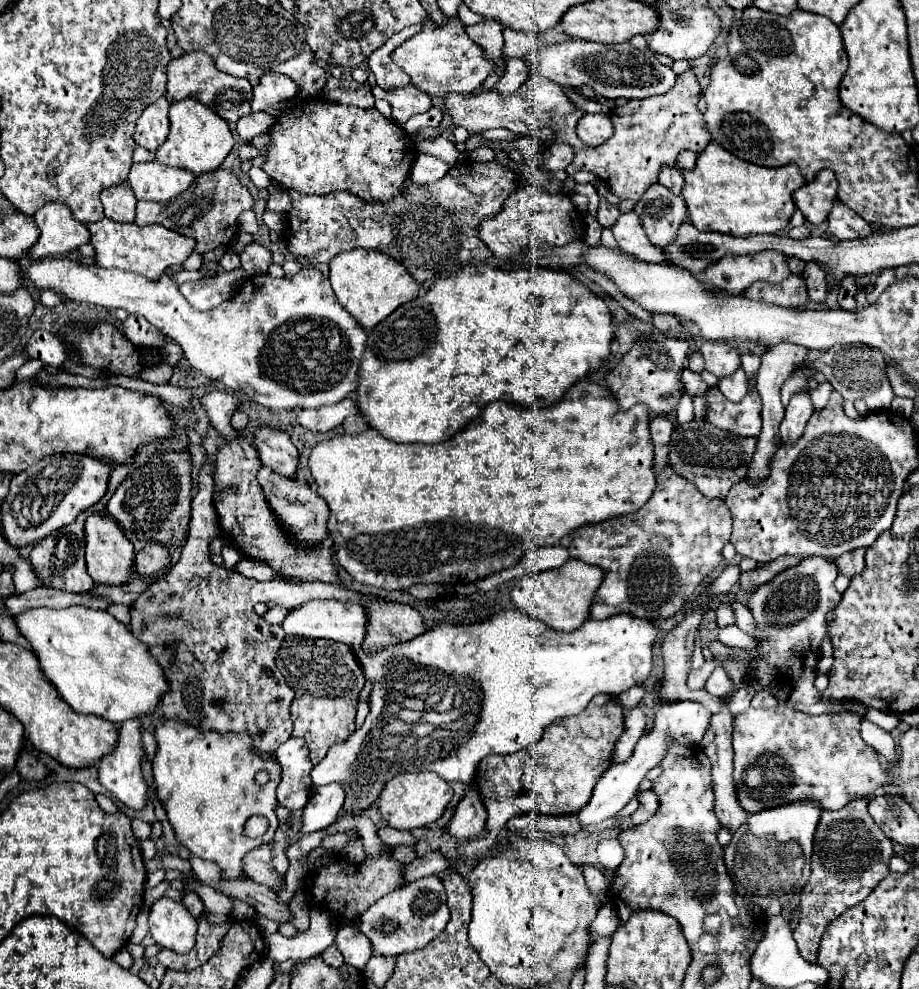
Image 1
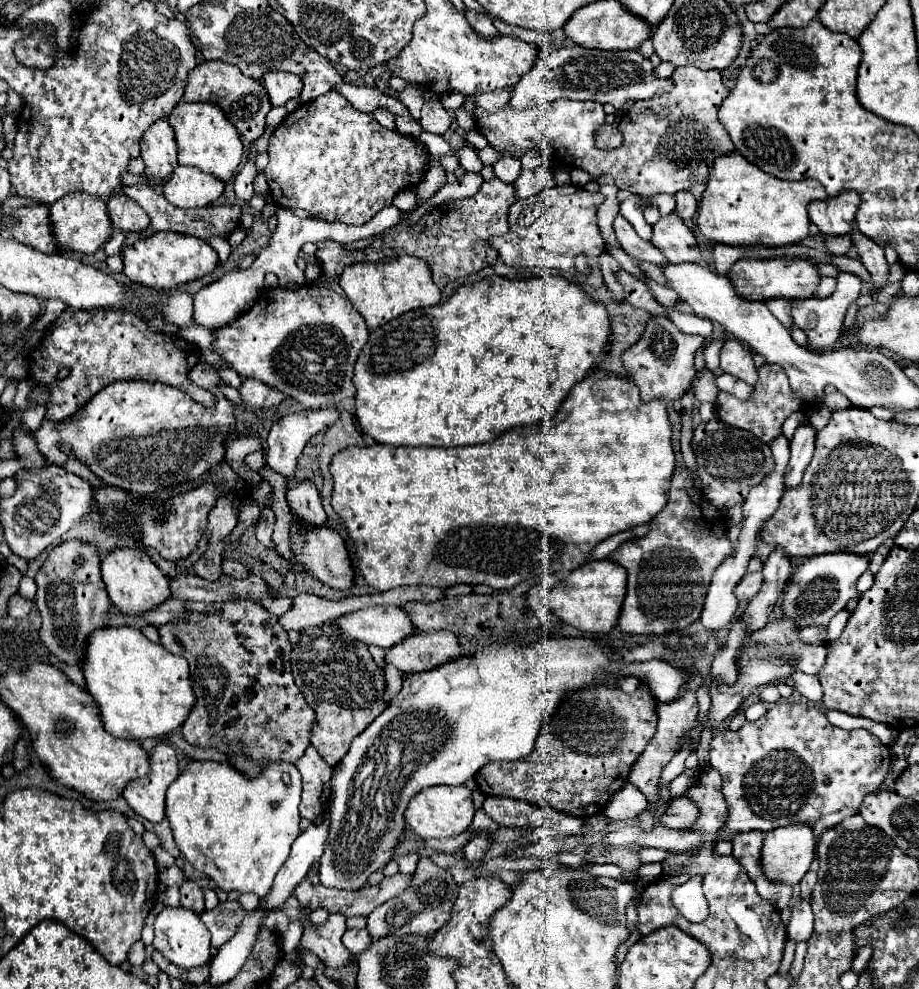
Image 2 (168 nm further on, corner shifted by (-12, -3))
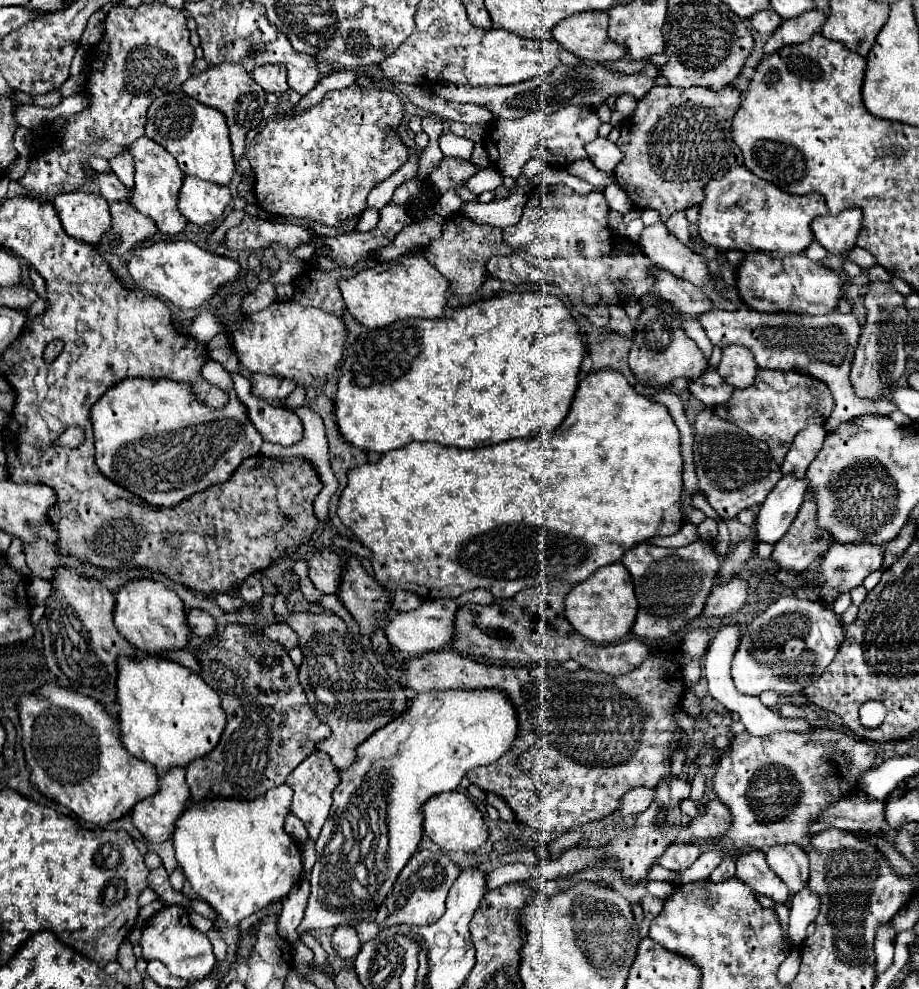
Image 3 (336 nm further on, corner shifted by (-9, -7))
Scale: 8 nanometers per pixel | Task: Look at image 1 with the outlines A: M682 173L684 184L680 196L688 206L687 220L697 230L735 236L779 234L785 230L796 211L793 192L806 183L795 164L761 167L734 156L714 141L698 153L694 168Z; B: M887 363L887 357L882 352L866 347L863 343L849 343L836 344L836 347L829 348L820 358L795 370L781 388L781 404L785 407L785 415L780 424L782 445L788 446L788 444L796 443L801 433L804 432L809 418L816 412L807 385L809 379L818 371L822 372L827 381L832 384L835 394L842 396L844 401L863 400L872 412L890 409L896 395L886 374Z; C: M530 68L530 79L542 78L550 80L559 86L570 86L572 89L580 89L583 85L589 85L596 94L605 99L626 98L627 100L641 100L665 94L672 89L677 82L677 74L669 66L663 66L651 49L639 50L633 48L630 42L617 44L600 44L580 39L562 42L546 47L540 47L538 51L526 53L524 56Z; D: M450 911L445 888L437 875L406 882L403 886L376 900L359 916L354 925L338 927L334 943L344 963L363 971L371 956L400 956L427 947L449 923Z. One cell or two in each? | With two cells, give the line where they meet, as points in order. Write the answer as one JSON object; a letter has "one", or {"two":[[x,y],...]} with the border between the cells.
{"A":"one","B":{"two":[[807,389],[797,391],[790,398],[786,407]]},"C":"one","D":{"two":[[355,923],[369,940],[373,955]]}}

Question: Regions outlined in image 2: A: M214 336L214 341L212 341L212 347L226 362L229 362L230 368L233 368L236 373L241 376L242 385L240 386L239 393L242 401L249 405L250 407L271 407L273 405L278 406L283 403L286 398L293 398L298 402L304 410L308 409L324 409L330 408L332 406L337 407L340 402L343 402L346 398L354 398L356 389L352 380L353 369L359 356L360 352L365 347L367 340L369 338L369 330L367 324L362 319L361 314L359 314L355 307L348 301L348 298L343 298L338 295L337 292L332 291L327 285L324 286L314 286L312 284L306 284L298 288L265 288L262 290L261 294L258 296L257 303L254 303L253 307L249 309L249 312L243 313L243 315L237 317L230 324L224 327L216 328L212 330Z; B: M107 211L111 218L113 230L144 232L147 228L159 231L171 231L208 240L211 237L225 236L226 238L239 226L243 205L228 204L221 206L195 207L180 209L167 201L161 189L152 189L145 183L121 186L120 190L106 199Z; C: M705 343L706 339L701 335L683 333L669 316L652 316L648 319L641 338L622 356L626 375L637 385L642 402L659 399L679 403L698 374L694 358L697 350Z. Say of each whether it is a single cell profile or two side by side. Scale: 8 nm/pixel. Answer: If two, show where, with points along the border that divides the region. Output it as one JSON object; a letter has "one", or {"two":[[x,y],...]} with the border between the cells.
{"A":{"two":[[243,379],[245,377],[256,378],[277,388],[286,397]]},"B":{"two":[[118,191],[128,196],[144,211],[150,219],[149,227]]},"C":"one"}

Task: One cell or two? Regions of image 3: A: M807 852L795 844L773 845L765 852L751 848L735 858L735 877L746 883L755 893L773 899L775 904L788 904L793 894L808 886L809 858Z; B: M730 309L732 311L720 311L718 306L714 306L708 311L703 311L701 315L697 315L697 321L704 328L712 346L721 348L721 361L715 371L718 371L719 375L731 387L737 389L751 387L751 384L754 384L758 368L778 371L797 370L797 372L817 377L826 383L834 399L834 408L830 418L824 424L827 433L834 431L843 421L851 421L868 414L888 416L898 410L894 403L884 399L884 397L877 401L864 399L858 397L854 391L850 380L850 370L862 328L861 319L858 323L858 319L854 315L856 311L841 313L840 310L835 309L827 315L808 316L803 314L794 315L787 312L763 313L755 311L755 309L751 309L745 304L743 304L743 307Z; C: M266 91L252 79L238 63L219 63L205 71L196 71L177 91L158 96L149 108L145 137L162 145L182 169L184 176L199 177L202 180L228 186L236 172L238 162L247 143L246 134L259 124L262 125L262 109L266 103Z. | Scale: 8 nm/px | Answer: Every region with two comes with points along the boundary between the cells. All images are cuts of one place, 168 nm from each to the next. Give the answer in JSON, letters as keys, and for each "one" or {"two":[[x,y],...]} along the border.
{"A":{"two":[[765,852],[764,856],[769,868],[787,887],[791,895]]},"B":{"two":[[721,349],[729,344],[742,344],[750,351],[759,367]]},"C":{"two":[[180,88],[198,101],[217,108],[224,115],[231,153],[237,163]]}}

